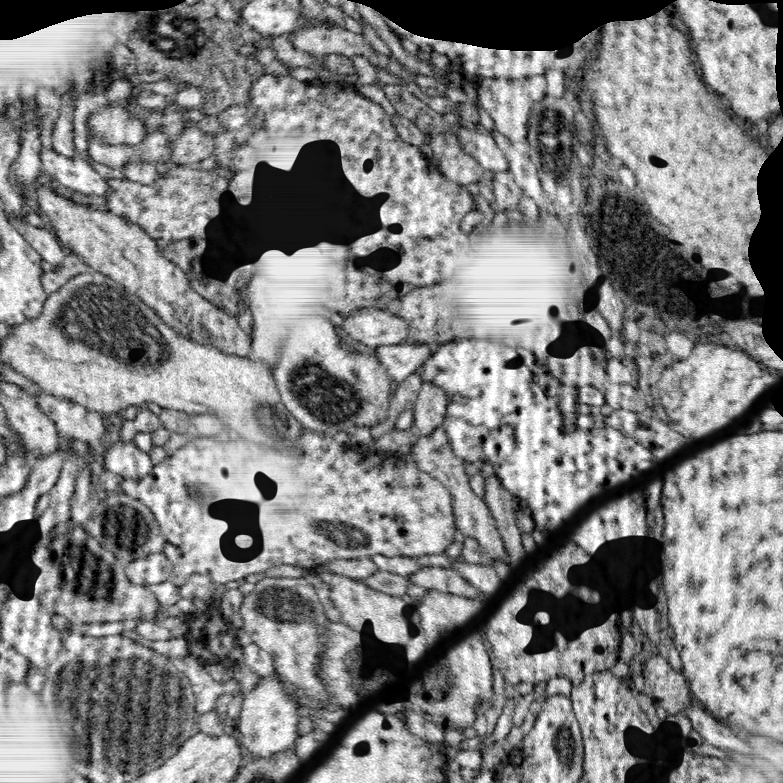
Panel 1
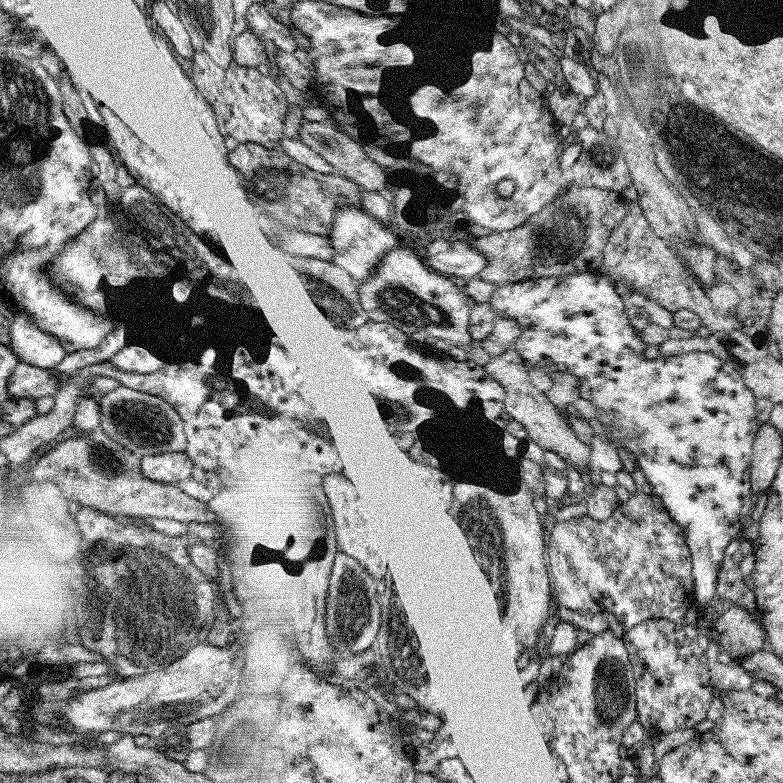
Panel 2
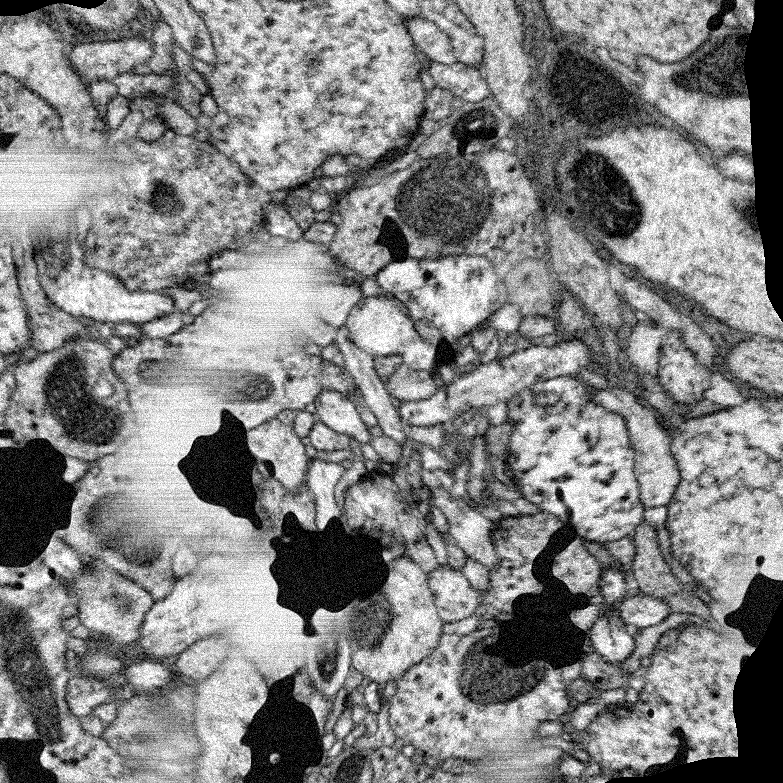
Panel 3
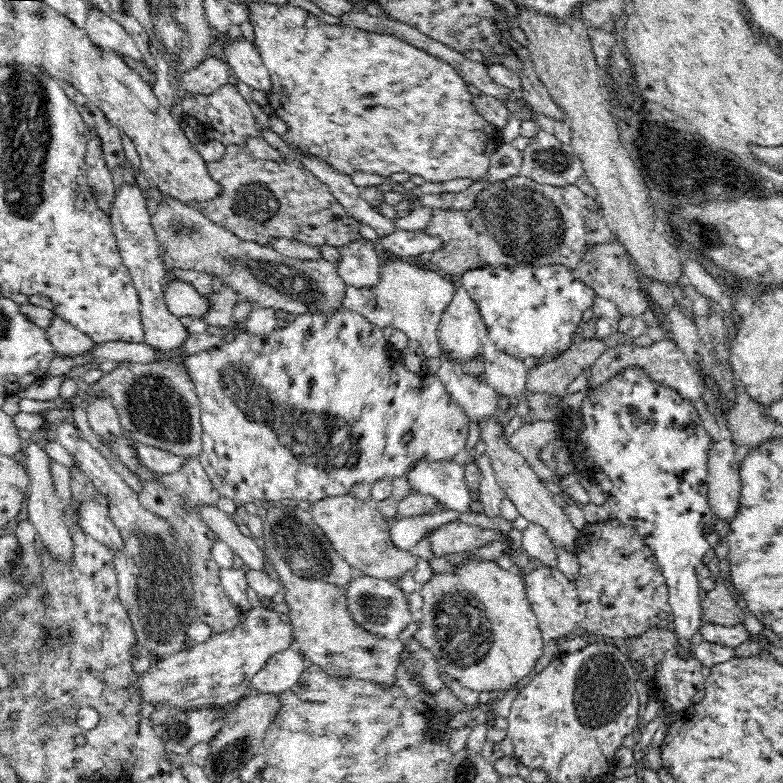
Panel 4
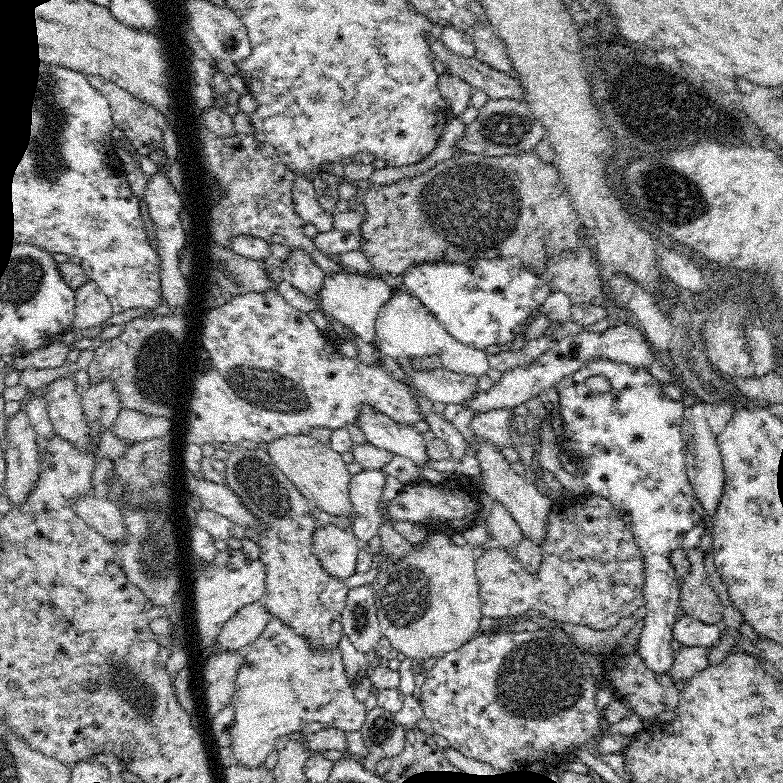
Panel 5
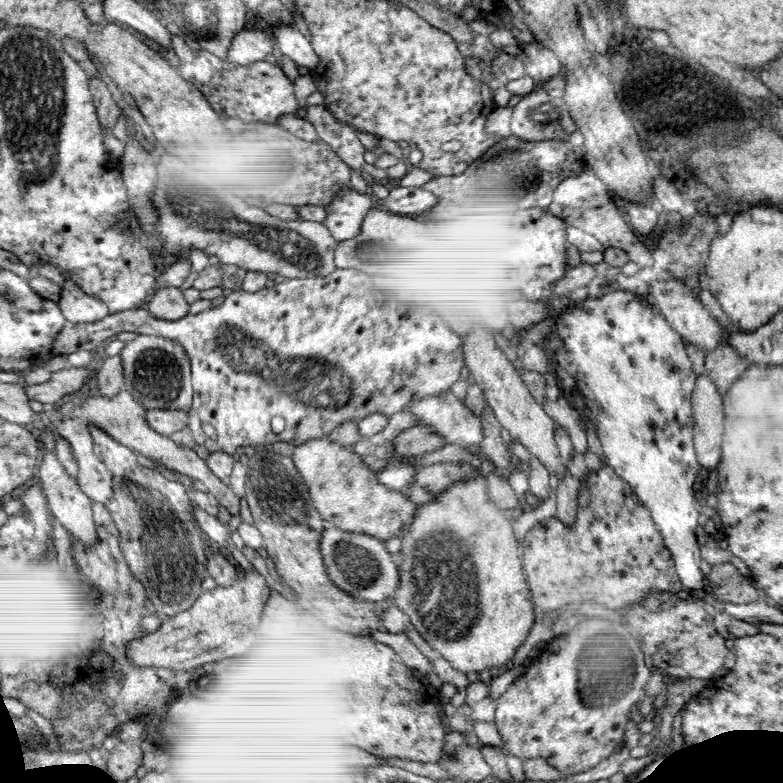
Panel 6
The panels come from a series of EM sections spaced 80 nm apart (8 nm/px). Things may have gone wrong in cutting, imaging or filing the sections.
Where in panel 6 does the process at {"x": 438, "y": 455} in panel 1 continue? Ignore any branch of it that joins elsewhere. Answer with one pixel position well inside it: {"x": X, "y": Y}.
{"x": 507, "y": 393}

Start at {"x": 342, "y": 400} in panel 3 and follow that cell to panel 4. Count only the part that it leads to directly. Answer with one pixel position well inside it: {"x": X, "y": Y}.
{"x": 446, "y": 481}

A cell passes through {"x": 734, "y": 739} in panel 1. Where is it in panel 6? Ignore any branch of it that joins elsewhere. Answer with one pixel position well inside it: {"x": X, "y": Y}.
{"x": 761, "y": 613}

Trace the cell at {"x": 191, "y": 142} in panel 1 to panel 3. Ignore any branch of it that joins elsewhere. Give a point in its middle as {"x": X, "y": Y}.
{"x": 100, "y": 61}

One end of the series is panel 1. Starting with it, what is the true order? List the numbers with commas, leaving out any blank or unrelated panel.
1, 2, 6, 4, 5, 3

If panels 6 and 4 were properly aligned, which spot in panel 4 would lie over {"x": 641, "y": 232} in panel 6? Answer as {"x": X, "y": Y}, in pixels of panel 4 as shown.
{"x": 663, "y": 299}

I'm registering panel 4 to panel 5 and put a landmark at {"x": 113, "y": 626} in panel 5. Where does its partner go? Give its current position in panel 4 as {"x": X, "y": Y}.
{"x": 111, "y": 657}

